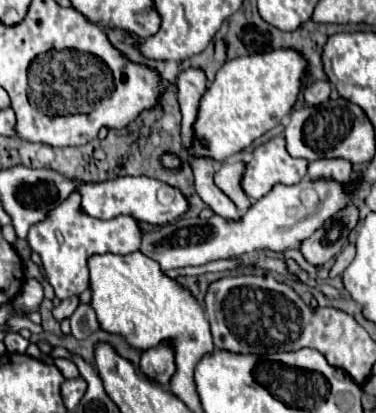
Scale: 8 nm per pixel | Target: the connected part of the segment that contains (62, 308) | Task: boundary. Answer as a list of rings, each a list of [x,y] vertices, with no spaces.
[[[74,295],[74,297],[68,297],[68,299],[64,299],[58,307],[54,307],[52,309],[52,317],[60,323],[60,321],[64,321],[64,319],[70,319],[70,315],[74,313],[74,309],[78,307],[78,297]]]

